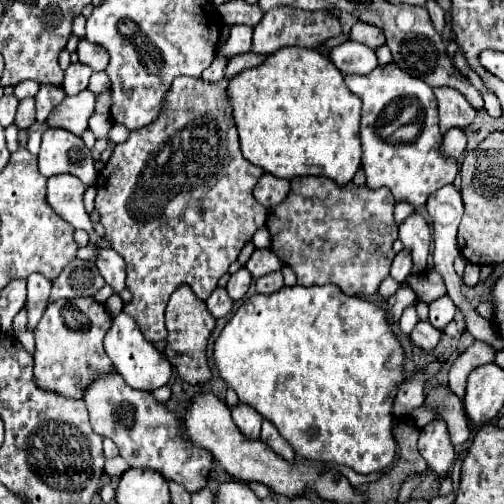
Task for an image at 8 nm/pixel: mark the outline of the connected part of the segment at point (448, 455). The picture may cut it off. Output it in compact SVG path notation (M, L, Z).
M430 421L422 431L418 439L418 449L424 461L428 463L430 471L434 471L438 477L446 477L452 469L452 463L456 459L456 449L452 447L448 439L448 431L444 423Z

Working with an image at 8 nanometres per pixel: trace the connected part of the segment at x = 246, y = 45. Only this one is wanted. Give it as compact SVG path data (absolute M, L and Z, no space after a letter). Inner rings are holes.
M234 25L230 31L230 37L220 43L218 51L224 57L234 57L240 53L248 53L252 47L252 27L248 25Z

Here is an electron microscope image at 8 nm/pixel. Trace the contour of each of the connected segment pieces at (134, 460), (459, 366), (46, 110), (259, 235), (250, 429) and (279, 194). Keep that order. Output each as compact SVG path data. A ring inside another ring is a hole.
M100 373L84 389L82 401L86 403L92 429L102 437L112 439L120 449L120 457L124 457L130 467L154 469L166 479L184 485L188 493L196 493L206 485L212 455L184 441L180 437L180 421L166 411L162 403L154 401L148 391L132 389L118 373Z
M474 341L472 347L468 347L462 355L458 355L458 359L452 363L450 373L448 373L448 385L452 385L452 391L458 397L464 397L464 387L466 387L466 379L468 375L486 363L492 363L496 355L496 349L488 343L482 341Z
M44 85L40 87L38 95L36 95L36 119L38 121L46 121L46 117L50 115L50 111L66 97L62 87L56 85Z
M260 227L260 229L254 233L254 245L256 245L258 249L272 245L272 237L270 237L270 231L268 231L266 227Z
M238 403L232 409L232 419L236 423L236 427L242 431L244 437L248 439L258 439L260 437L260 425L262 425L262 415L248 405Z
M264 173L260 183L254 187L254 197L260 205L270 209L280 205L288 197L288 191L290 191L290 181Z

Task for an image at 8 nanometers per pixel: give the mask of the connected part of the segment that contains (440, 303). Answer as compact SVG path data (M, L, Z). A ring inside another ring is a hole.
M446 295L436 299L434 303L430 303L430 323L436 327L436 329L444 329L452 319L454 319L454 313L456 313L456 305L452 299L448 299Z

